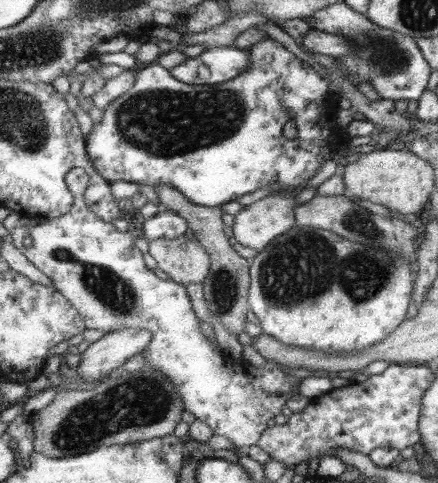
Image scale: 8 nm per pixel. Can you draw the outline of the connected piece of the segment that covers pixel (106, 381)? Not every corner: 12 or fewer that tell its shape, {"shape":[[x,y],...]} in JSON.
{"shape":[[145,365],[26,416],[61,458],[174,433],[185,402]]}

